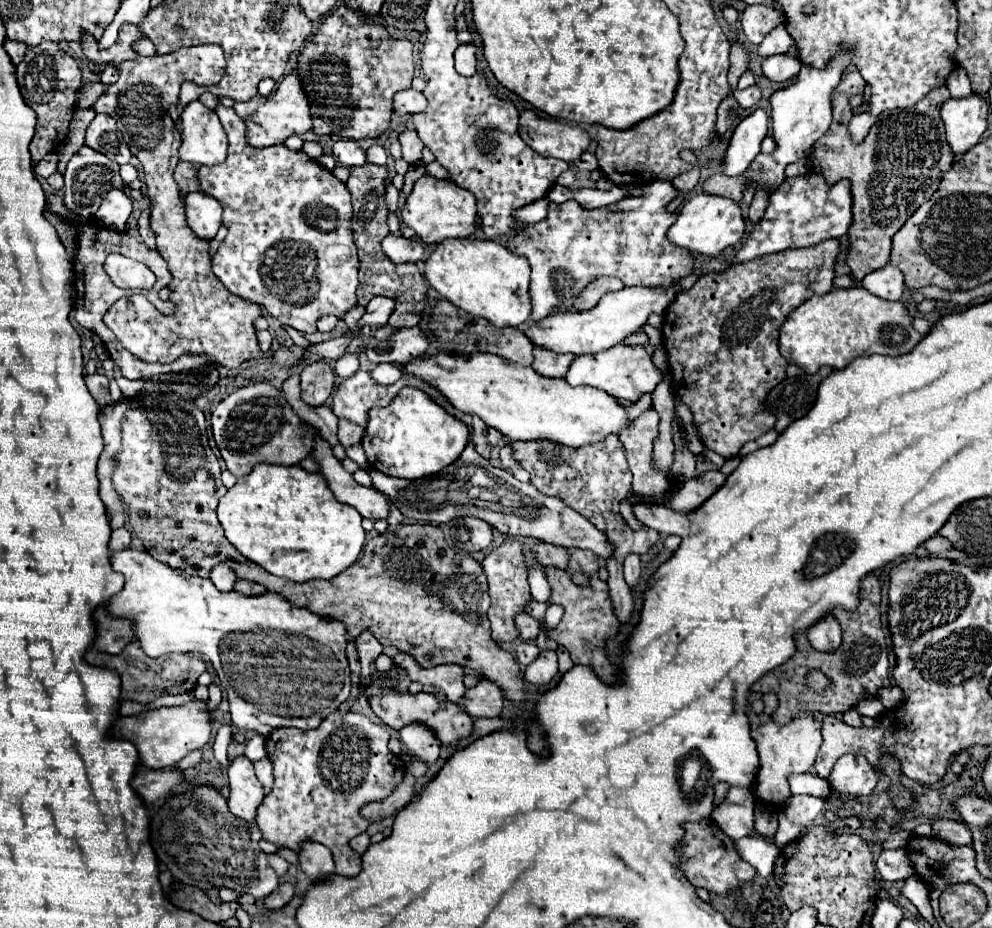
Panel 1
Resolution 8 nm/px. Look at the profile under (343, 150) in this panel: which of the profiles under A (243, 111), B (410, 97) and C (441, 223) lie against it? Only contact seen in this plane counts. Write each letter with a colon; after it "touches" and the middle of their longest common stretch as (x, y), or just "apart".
A: apart
B: apart
C: apart

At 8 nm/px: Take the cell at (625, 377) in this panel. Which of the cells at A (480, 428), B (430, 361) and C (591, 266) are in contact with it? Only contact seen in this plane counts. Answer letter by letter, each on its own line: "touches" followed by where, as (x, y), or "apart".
A: apart
B: touches (592, 387)
C: apart

